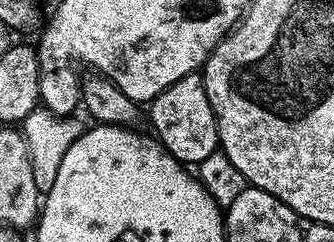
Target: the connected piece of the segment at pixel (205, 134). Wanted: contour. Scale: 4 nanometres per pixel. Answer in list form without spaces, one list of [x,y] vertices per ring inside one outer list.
[[[200,73],[188,74],[175,80],[175,84],[168,86],[158,98],[148,103],[147,118],[153,121],[154,131],[152,130],[152,133],[157,141],[164,146],[168,154],[175,156],[177,161],[182,164],[196,164],[207,160],[207,156],[218,153],[219,143],[217,141],[215,112],[211,108],[211,100],[207,100],[207,88],[203,84]]]

